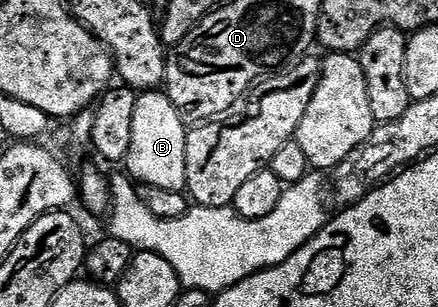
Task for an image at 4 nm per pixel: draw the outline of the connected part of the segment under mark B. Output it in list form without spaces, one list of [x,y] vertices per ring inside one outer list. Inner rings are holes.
[[[153,89],[137,94],[134,105],[134,125],[130,136],[130,153],[126,160],[127,174],[140,185],[184,191],[188,186],[186,181],[188,133],[186,120],[178,113],[178,109],[174,109],[167,93],[160,89]]]

